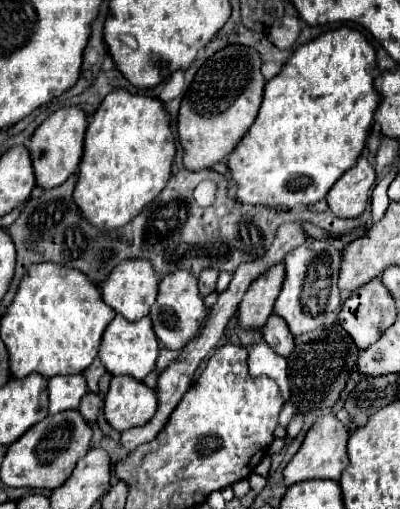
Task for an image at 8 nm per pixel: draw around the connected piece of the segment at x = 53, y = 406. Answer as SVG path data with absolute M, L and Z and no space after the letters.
M82 374L54 376L48 380L48 392L50 392L50 414L78 408L78 402L82 402L82 398L88 392L86 378Z

